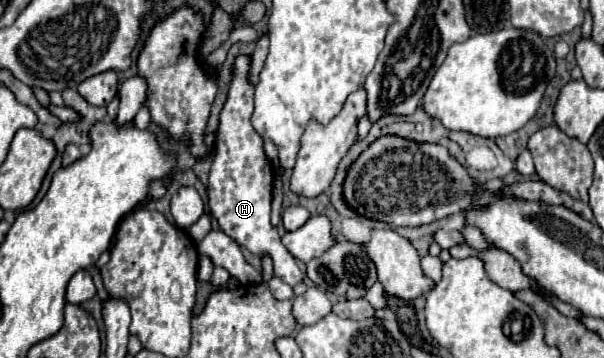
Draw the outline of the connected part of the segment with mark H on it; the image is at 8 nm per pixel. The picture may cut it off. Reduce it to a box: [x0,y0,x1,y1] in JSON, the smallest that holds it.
[208,56,304,286]

